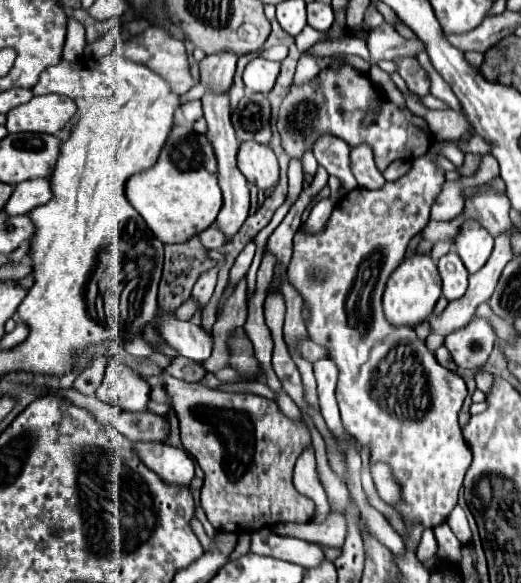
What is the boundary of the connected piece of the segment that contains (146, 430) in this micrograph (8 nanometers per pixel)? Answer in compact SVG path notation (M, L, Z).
M59 389L61 397L67 397L71 403L91 411L97 421L113 427L132 442L138 441L165 441L169 433L169 423L165 417L141 411L129 413L119 411L113 405L101 403L97 397L81 395L75 389Z

